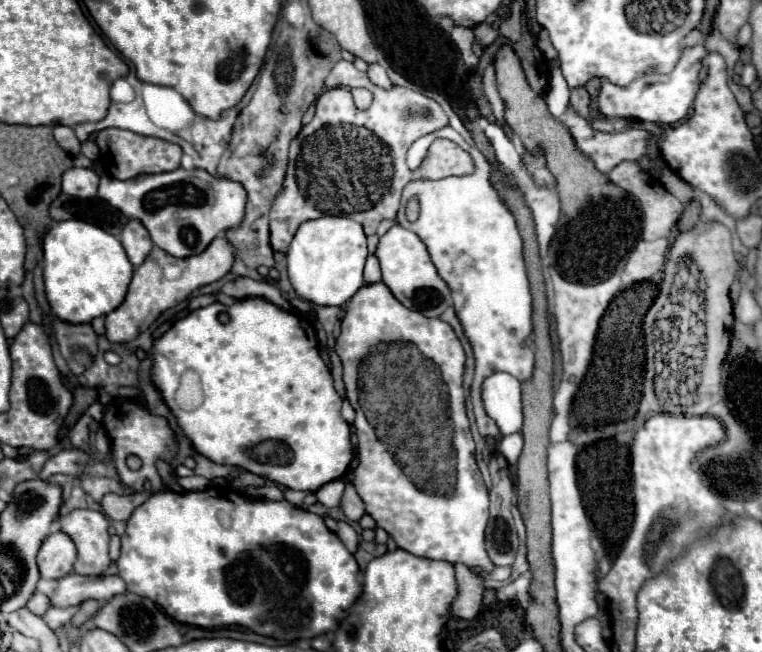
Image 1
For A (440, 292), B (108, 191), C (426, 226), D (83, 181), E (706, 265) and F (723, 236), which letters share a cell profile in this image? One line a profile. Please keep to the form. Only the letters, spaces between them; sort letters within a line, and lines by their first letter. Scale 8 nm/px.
A
B
C
D
E F

